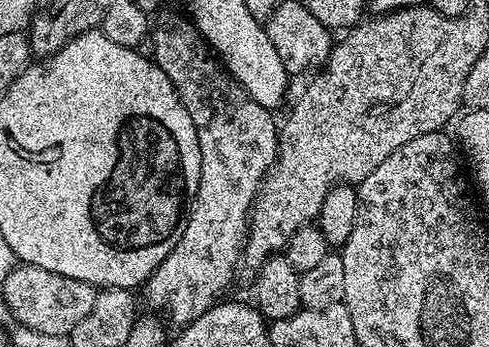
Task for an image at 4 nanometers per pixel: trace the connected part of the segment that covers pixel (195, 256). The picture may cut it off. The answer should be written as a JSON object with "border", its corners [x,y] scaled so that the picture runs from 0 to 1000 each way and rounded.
{"border":[[[368,49],[331,63],[321,84],[317,75],[307,130],[319,138],[319,187],[339,205],[339,228],[356,239],[368,294],[380,308],[380,320],[389,320],[389,343],[397,343],[397,378],[405,389],[409,427],[409,513],[405,550],[389,582],[380,666],[372,666],[372,689],[360,703],[356,723],[348,723],[348,735],[331,746],[331,758],[307,790],[290,833],[315,888],[337,890],[352,911],[360,942],[387,937],[464,847],[458,841],[472,827],[474,807],[483,798],[483,761],[489,767],[495,752],[515,591],[524,582],[524,559],[532,550],[540,507],[564,467],[569,435],[569,349],[556,340],[562,337],[558,317],[519,297],[505,262],[462,207],[391,58]]]}

